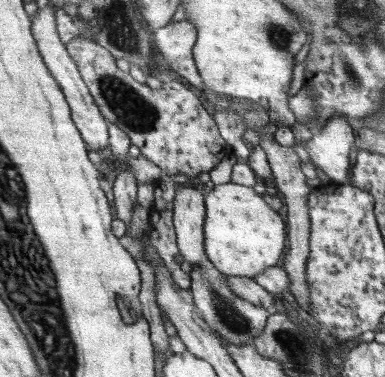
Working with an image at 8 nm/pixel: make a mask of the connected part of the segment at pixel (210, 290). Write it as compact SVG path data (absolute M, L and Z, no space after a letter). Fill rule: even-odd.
M185 178L183 180L185 180L184 186L176 192L174 221L181 256L192 267L190 274L193 277L193 284L190 290L195 297L197 309L225 341L232 341L236 345L254 344L255 339L264 333L272 313L264 306L254 305L251 301L240 297L232 289L227 276L212 263L205 244L206 195L197 189L197 181Z

